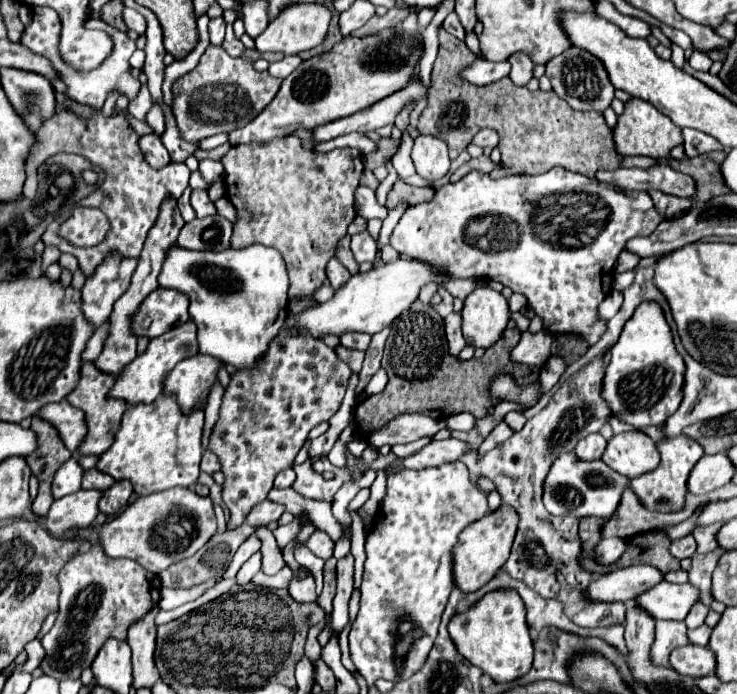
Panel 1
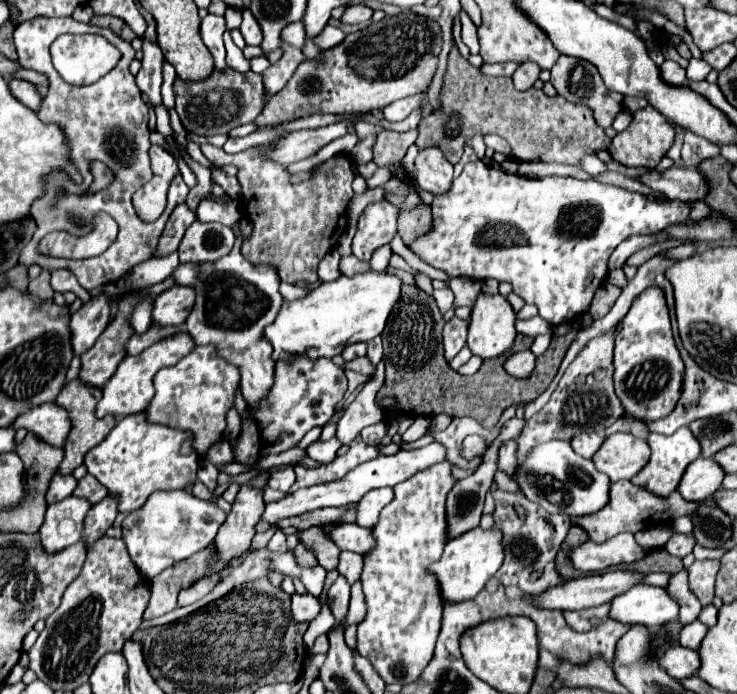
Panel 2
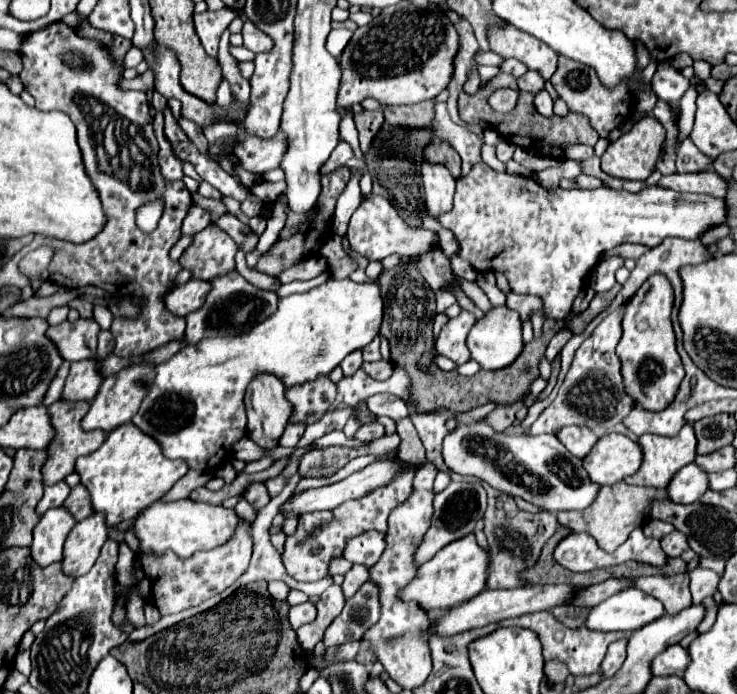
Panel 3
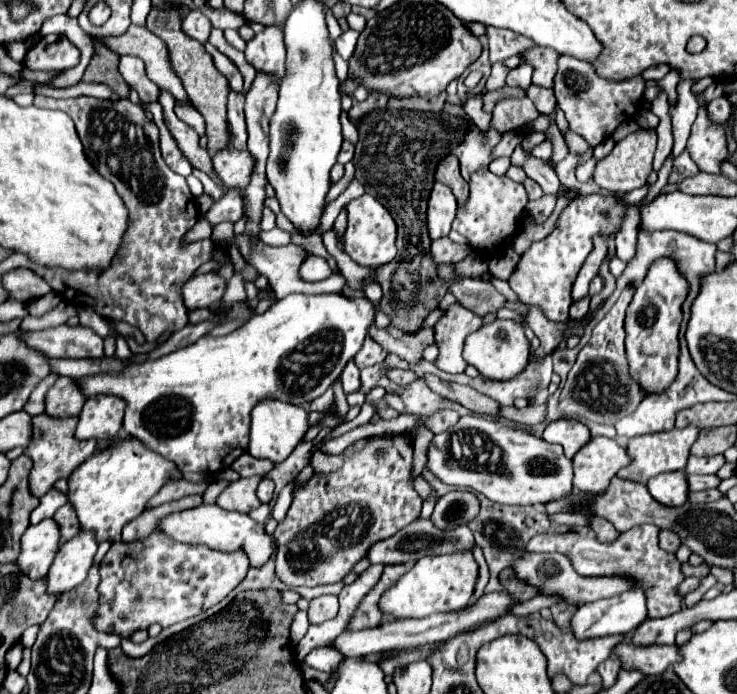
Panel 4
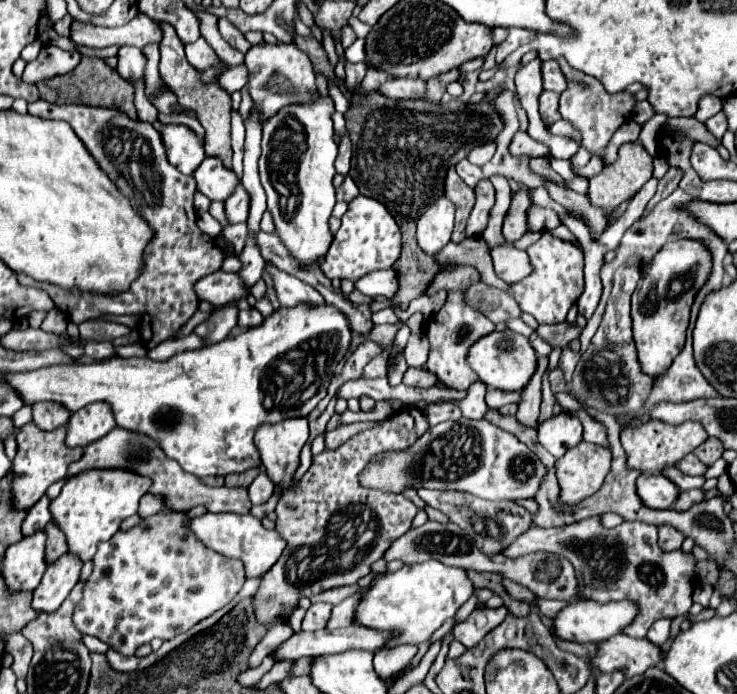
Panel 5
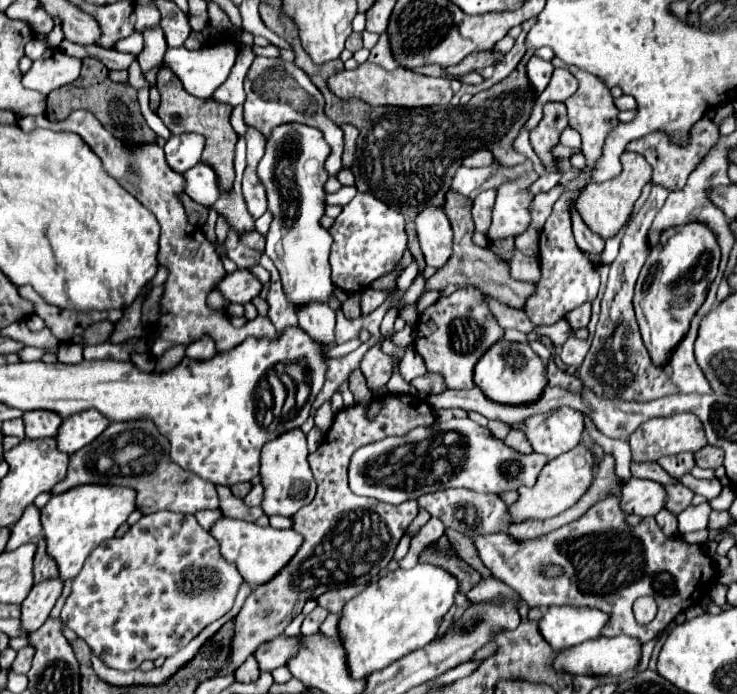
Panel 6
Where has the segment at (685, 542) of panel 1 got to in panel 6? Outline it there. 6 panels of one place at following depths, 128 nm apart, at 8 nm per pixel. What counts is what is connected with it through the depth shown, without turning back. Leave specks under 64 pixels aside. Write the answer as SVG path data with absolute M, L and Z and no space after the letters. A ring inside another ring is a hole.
M662 508L662 510L656 514L656 522L660 524L660 528L664 530L666 536L676 536L676 532L678 532L676 514L672 514L672 512L668 512L666 508Z

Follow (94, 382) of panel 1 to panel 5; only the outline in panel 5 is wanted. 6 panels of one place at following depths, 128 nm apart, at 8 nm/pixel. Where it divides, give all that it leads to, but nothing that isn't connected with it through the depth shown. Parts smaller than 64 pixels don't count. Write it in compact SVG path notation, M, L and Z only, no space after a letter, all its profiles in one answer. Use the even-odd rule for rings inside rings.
M30 422L22 430L18 430L16 434L18 452L16 452L16 458L12 460L12 470L10 470L12 472L12 504L18 510L32 508L44 496L46 488L66 478L68 466L80 460L82 448L68 448L64 444L64 438L66 438L66 426L56 428L52 432L44 432Z

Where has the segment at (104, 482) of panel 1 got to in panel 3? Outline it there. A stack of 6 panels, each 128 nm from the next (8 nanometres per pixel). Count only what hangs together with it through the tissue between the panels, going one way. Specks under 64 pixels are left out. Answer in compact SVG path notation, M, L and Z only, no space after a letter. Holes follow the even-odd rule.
M78 484L76 488L72 488L70 496L64 500L62 506L68 508L68 512L72 512L72 516L76 518L76 522L80 522L80 520L84 520L88 514L92 514L88 490L86 490L82 484Z

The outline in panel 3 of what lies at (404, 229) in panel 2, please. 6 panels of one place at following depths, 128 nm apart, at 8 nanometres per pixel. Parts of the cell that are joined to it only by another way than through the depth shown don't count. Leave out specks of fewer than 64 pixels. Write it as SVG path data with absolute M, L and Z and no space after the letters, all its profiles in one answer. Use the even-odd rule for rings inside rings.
M432 250L428 254L422 254L420 262L418 262L418 270L428 280L430 288L434 292L438 292L446 286L460 286L456 274L452 272L450 260L442 254L442 250Z

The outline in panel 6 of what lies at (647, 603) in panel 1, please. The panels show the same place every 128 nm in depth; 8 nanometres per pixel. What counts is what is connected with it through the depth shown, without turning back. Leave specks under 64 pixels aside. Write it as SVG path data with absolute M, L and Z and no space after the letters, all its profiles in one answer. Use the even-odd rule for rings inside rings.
M558 606L546 610L546 614L538 622L538 628L542 638L554 650L564 650L568 646L598 638L606 622L608 616L596 608Z

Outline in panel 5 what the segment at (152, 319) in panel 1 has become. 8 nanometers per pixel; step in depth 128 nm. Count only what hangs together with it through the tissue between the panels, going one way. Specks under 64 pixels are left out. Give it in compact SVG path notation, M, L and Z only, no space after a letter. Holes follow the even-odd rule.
M218 270L196 282L196 294L200 300L208 300L212 306L220 306L246 298L250 290L244 288L244 280L240 280L238 274Z

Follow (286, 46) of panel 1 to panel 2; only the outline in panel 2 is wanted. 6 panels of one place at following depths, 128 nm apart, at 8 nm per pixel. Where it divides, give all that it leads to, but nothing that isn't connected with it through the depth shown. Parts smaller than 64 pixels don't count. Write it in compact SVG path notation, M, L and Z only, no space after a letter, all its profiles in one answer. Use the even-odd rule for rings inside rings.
M294 22L290 26L286 26L282 30L282 40L296 46L296 48L302 48L304 44L304 28L302 28L302 22ZM326 26L324 32L316 38L316 44L318 44L322 50L330 50L330 48L334 48L336 44L340 44L344 38L346 38L346 34L344 34L340 28L336 28L336 26Z

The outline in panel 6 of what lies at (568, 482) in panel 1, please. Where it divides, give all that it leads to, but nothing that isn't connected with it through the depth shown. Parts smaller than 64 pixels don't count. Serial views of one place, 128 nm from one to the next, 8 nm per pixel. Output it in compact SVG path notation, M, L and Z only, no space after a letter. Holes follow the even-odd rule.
M452 418L448 422L436 420L432 426L418 426L404 436L390 436L358 448L348 466L348 480L354 494L396 506L444 488L468 488L492 494L518 490L520 486L532 486L546 464L548 456L536 452L522 456L492 438L488 428L468 418Z

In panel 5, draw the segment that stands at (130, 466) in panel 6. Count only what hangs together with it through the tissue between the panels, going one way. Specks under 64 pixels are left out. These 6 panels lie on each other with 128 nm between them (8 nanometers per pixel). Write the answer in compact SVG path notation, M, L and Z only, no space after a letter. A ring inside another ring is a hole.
M114 428L112 432L108 432L108 436L96 440L96 444L88 444L88 448L84 448L84 454L80 460L76 460L70 468L68 468L68 476L72 478L80 472L92 470L92 468L128 468L130 472L136 472L140 476L148 476L152 480L152 488L148 490L150 494L162 496L164 498L164 506L174 510L174 512L188 512L194 506L202 504L208 512L220 514L220 512L234 512L234 514L248 514L250 512L250 498L248 498L248 490L246 488L210 488L206 484L202 484L196 476L184 472L180 468L180 464L176 464L176 460L168 458L160 444L156 444L156 440L152 440L150 436L144 436L140 432L128 432L124 428Z

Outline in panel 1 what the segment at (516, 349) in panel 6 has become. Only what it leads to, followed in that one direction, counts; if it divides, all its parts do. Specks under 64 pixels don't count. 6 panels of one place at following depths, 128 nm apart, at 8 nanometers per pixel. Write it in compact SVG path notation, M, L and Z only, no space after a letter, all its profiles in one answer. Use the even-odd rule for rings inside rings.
M478 286L466 300L462 310L462 332L470 346L490 348L502 338L510 320L508 300L490 286Z

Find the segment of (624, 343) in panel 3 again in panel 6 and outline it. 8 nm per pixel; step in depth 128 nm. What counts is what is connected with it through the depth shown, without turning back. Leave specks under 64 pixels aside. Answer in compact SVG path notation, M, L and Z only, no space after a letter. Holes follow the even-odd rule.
M688 222L666 228L640 272L634 294L634 310L642 340L654 364L664 364L670 352L686 336L690 320L706 300L708 288L718 274L720 246L716 234L704 222Z

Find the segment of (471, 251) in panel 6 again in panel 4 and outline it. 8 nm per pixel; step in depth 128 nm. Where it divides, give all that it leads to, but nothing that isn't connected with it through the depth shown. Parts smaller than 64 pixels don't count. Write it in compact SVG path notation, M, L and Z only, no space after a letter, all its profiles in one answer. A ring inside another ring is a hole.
M446 156L440 164L438 164L438 170L436 170L436 180L446 184L456 200L458 200L458 208L462 208L468 200L468 182L460 176L460 168L458 168L458 160L454 156Z

